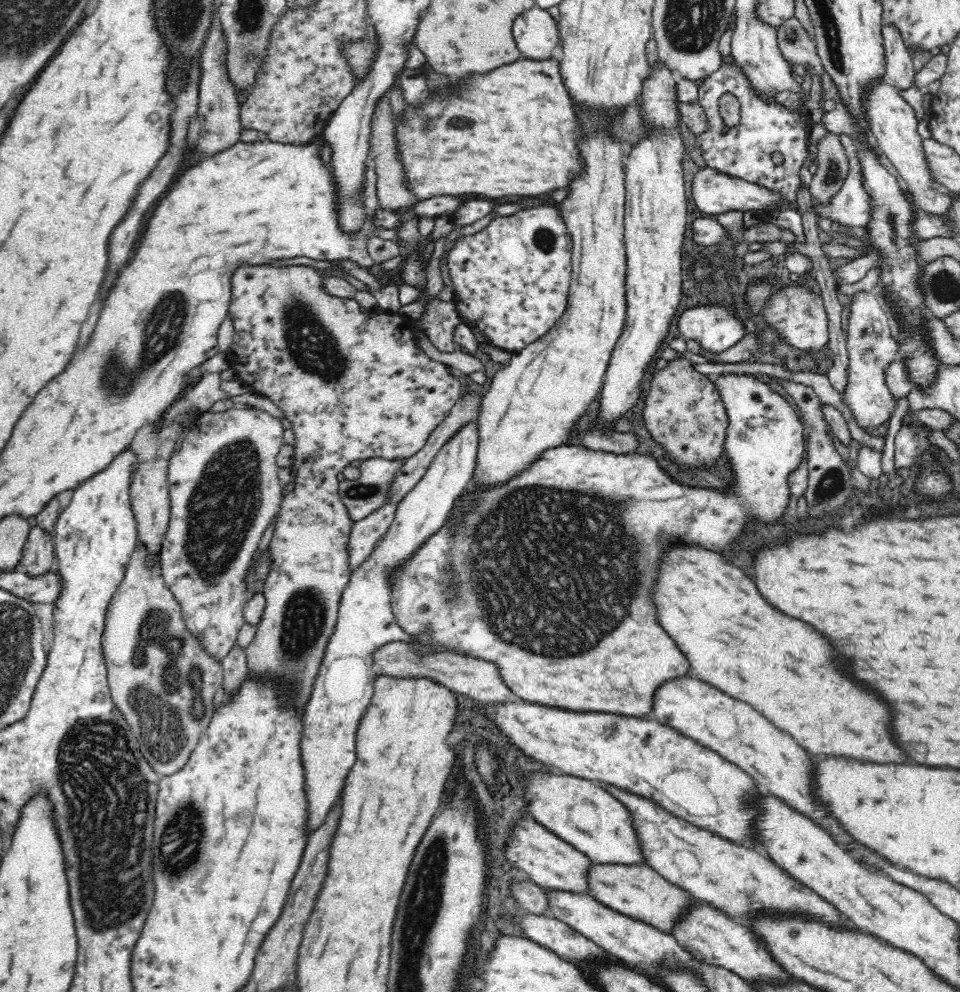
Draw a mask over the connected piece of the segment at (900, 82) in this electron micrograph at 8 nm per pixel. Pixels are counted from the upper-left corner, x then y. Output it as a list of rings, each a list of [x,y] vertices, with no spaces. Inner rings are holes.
[[[884,25],[882,29],[885,50],[885,74],[899,91],[913,86],[917,73],[913,58],[906,50],[900,31],[894,25]]]

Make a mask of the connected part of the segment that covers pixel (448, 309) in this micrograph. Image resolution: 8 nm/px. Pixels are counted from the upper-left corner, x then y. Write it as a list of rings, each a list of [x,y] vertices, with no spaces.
[[[434,300],[428,306],[428,312],[420,320],[414,322],[425,330],[426,336],[440,352],[456,352],[456,344],[452,332],[462,323],[459,310],[451,302]]]

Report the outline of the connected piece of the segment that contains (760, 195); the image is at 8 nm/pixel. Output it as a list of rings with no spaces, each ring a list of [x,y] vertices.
[[[708,166],[694,174],[691,187],[692,197],[697,208],[702,212],[716,215],[730,211],[760,211],[760,208],[766,208],[768,204],[776,204],[780,198],[778,193],[774,193],[770,189],[754,185],[741,178],[731,177],[729,174],[721,173]]]

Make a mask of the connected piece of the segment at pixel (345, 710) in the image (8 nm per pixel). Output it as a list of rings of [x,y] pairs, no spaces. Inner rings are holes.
[[[478,419],[456,430],[452,438],[440,448],[434,460],[430,463],[426,474],[420,482],[398,503],[394,520],[385,534],[385,537],[377,544],[377,547],[369,554],[369,558],[363,562],[354,572],[343,590],[339,604],[339,613],[335,629],[333,630],[326,646],[318,674],[316,675],[313,689],[302,714],[302,738],[300,738],[300,758],[304,768],[305,798],[308,802],[308,818],[306,818],[307,838],[310,838],[322,823],[328,813],[341,802],[344,794],[346,778],[352,772],[352,766],[356,762],[355,751],[356,732],[364,711],[370,704],[374,692],[374,683],[378,674],[372,652],[388,642],[402,640],[412,642],[410,635],[404,633],[395,622],[394,613],[390,608],[390,583],[388,574],[398,569],[412,554],[418,550],[426,538],[430,538],[436,530],[440,530],[448,518],[455,501],[467,490],[472,483],[476,468],[478,454]]]

